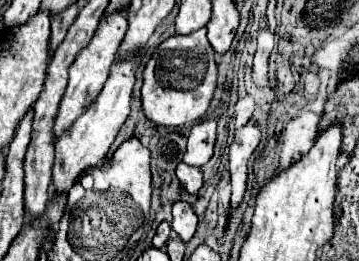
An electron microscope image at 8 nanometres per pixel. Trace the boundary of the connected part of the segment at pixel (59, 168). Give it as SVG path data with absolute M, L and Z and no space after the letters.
M139 58L115 62L111 66L109 80L105 82L99 98L87 108L87 112L83 116L79 116L75 120L75 126L71 126L71 130L67 130L67 134L63 134L59 138L59 142L55 142L55 162L53 162L53 176L51 176L53 196L67 194L83 172L99 166L105 160L109 146L113 144L121 124L129 116L129 100L131 100L131 92L133 92L133 84L135 84L133 66L137 62L139 62Z

